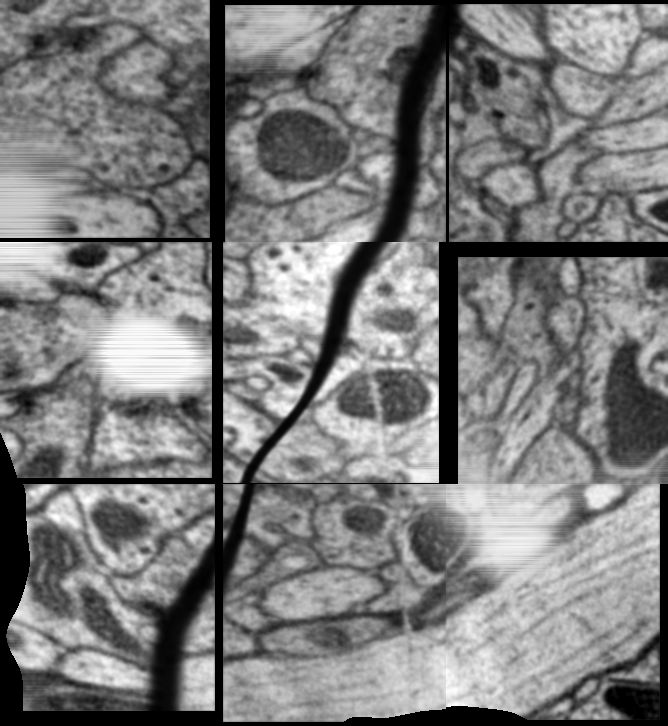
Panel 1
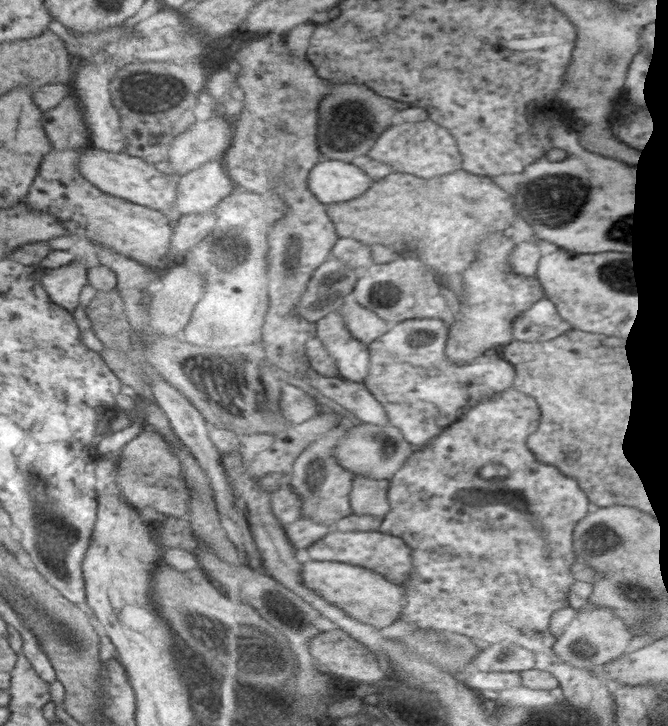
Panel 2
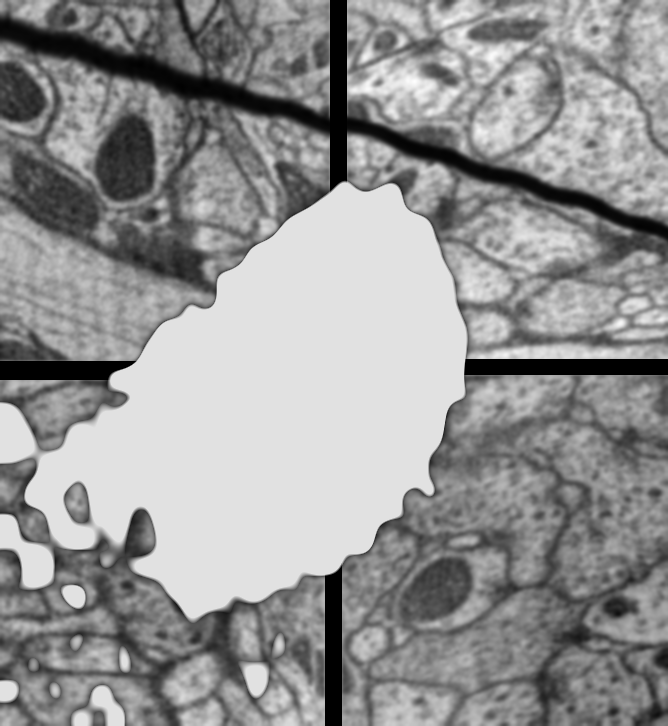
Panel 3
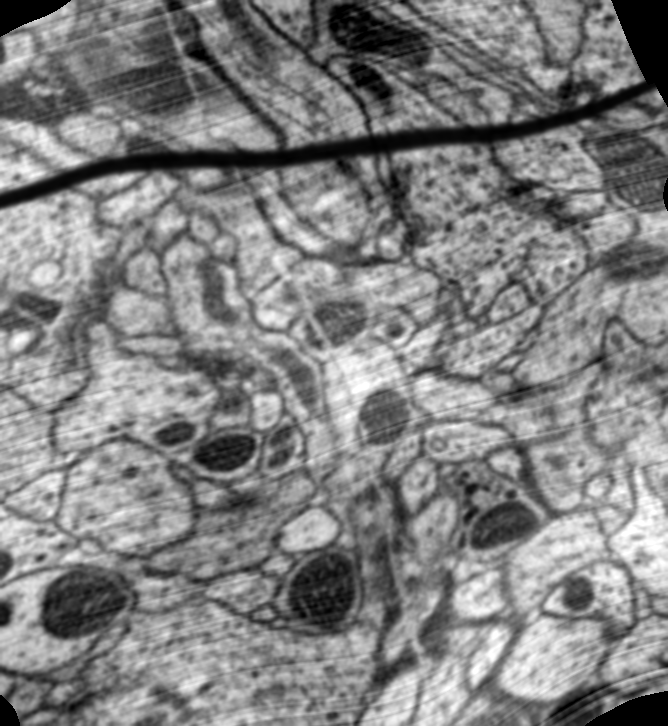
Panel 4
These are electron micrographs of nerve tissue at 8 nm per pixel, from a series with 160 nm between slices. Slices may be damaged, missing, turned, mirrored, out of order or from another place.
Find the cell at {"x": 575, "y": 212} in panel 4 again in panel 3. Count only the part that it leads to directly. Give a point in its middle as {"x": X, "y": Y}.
{"x": 32, "y": 0}

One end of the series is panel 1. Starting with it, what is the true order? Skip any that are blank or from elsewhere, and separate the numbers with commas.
1, 3, 2, 4

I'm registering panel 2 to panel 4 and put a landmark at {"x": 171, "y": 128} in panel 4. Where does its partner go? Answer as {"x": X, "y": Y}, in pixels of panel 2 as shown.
{"x": 273, "y": 630}

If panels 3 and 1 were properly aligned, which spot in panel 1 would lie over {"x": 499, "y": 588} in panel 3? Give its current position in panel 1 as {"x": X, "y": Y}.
{"x": 233, "y": 169}

